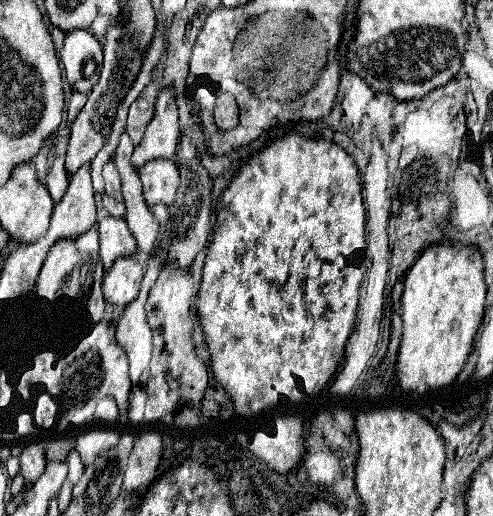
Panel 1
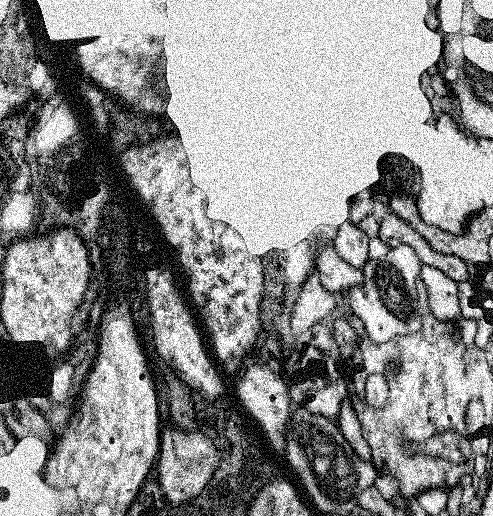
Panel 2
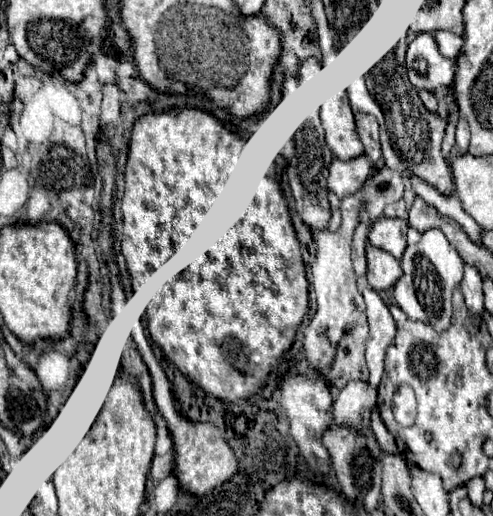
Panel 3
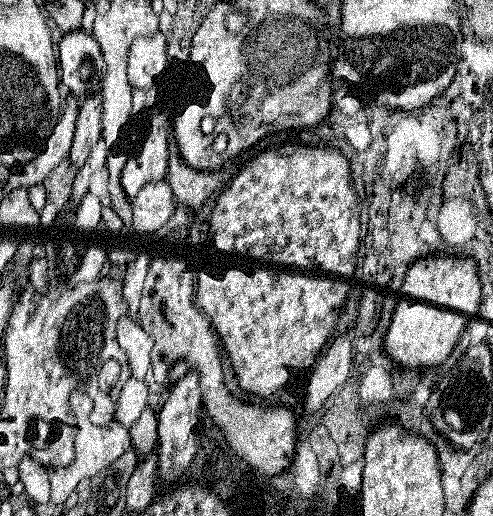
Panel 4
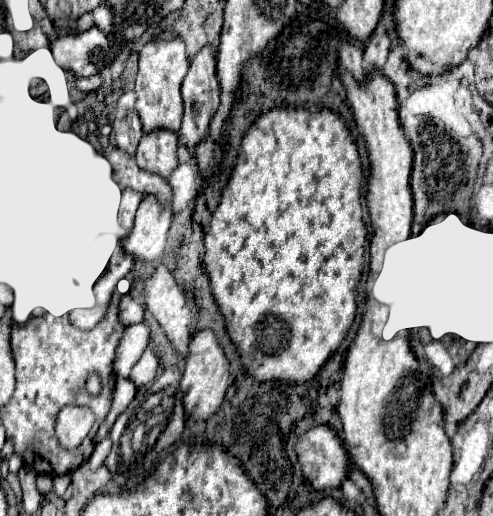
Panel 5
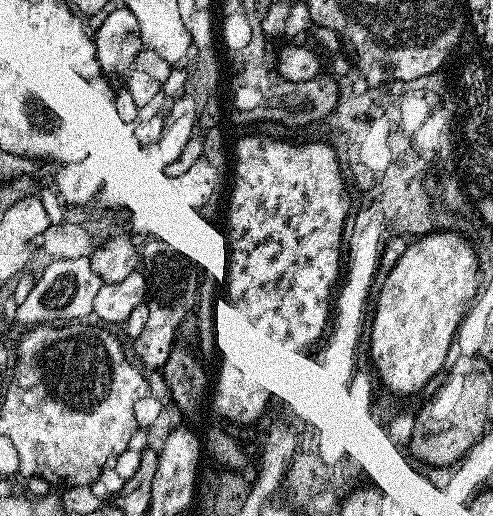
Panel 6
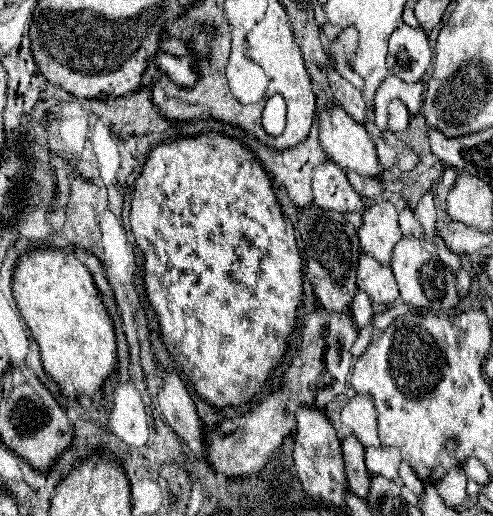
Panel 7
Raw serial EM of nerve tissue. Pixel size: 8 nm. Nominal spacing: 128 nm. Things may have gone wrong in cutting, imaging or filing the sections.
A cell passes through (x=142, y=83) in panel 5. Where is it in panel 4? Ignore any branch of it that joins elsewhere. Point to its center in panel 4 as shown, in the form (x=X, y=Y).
(x=149, y=162)

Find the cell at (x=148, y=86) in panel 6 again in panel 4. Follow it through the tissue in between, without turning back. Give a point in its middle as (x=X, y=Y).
(x=87, y=131)

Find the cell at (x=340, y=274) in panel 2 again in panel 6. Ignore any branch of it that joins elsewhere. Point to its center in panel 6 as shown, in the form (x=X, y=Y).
(x=117, y=300)

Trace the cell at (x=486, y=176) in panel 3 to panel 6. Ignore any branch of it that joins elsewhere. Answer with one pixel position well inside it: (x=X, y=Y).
(x=9, y=250)

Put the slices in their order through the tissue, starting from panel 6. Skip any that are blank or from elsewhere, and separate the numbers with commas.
6, 7, 4, 1, 3, 2, 5

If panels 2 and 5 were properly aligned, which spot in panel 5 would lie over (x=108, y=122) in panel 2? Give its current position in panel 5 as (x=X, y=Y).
(x=348, y=89)

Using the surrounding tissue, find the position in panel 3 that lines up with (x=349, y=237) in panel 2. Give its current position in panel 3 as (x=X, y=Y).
(x=381, y=224)

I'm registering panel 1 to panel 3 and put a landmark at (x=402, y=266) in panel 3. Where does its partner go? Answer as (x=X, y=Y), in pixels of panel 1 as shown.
(x=104, y=273)

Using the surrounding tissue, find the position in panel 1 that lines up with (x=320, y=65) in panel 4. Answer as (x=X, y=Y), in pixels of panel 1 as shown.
(x=323, y=63)

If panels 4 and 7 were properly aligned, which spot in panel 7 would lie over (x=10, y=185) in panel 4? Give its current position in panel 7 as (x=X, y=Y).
(x=478, y=162)

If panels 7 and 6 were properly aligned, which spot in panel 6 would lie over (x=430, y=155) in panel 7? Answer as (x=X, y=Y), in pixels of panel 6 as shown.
(x=66, y=168)

